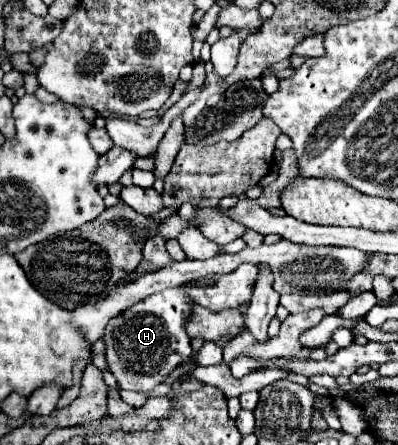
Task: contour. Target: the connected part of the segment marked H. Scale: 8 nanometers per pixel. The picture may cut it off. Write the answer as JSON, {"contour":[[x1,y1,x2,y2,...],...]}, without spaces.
{"contour":[[177,286,137,302,107,324,103,336,107,344,107,364,123,390,151,392,157,384,165,382,177,366,193,358,191,342,185,332,191,308,193,302,185,294,185,286]]}

